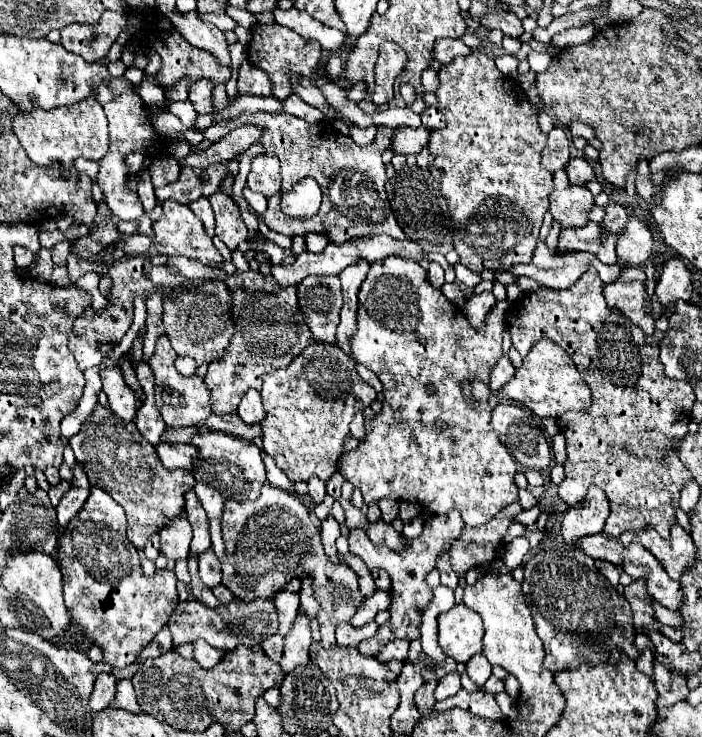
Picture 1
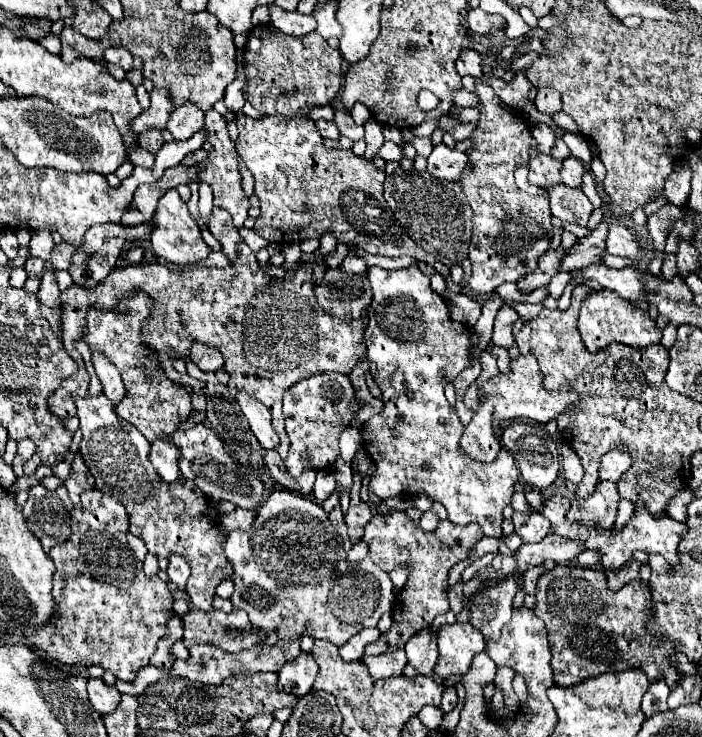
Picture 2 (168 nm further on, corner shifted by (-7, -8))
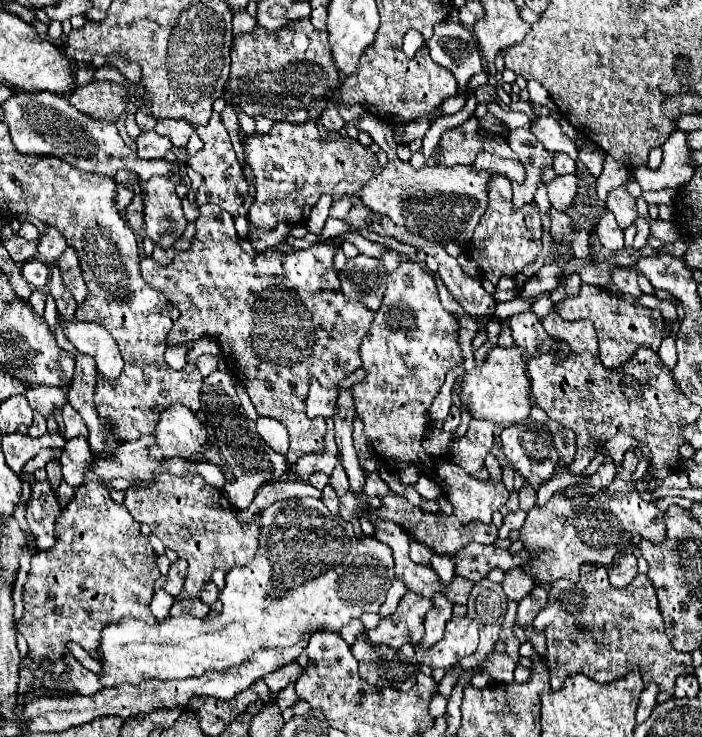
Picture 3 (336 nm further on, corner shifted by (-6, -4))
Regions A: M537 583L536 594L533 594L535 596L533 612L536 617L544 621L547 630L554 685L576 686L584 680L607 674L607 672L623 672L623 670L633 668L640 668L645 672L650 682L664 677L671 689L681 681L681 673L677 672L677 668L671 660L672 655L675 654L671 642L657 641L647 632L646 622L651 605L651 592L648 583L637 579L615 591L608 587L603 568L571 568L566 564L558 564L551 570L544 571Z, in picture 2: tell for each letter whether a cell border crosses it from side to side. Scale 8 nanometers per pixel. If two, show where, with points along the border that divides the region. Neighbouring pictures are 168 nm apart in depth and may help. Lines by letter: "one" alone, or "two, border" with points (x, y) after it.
A: one

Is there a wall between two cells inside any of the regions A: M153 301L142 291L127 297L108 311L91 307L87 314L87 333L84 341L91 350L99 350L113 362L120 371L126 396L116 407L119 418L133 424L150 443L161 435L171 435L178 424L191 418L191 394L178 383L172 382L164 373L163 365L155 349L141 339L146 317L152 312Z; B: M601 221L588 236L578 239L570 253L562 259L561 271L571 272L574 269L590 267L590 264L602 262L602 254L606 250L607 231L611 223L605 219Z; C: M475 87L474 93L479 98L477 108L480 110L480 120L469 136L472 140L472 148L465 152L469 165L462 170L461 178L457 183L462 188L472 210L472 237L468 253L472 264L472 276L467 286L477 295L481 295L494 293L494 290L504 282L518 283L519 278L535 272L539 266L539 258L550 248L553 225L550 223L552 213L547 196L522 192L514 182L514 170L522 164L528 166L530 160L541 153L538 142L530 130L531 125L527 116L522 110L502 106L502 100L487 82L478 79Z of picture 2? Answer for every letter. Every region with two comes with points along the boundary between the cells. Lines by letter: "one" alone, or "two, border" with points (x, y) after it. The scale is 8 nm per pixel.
A: one
B: one
C: one

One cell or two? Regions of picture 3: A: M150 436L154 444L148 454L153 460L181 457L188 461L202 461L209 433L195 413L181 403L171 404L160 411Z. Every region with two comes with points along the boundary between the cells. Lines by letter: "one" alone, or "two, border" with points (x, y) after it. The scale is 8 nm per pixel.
A: one

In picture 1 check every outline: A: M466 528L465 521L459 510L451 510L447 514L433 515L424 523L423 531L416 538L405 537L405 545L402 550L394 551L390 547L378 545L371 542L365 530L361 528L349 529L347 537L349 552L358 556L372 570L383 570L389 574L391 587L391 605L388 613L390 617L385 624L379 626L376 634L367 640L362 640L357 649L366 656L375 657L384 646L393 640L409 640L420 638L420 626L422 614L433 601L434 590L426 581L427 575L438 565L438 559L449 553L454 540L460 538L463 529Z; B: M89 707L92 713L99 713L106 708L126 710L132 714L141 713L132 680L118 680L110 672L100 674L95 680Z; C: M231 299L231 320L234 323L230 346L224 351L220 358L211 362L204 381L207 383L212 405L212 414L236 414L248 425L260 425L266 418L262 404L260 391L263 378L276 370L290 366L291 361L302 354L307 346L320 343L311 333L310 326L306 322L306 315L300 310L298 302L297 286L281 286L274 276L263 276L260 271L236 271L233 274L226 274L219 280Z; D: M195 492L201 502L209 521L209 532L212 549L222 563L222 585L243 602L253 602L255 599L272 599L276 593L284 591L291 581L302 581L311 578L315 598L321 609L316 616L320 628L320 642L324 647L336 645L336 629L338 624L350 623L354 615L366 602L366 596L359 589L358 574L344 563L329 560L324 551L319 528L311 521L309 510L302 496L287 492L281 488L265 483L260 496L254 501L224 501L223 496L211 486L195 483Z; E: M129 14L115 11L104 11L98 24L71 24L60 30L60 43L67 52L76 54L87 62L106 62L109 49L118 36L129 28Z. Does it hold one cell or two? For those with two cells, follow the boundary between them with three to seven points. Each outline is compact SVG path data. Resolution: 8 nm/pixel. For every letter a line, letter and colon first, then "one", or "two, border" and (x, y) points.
A: one
B: two, border (118, 680), (115, 683), (114, 697), (108, 703), (108, 707)
C: two, border (259, 391), (257, 389), (249, 389), (238, 403), (237, 412)
D: two, border (224, 501), (220, 515), (220, 529), (225, 555), (222, 563)
E: one

